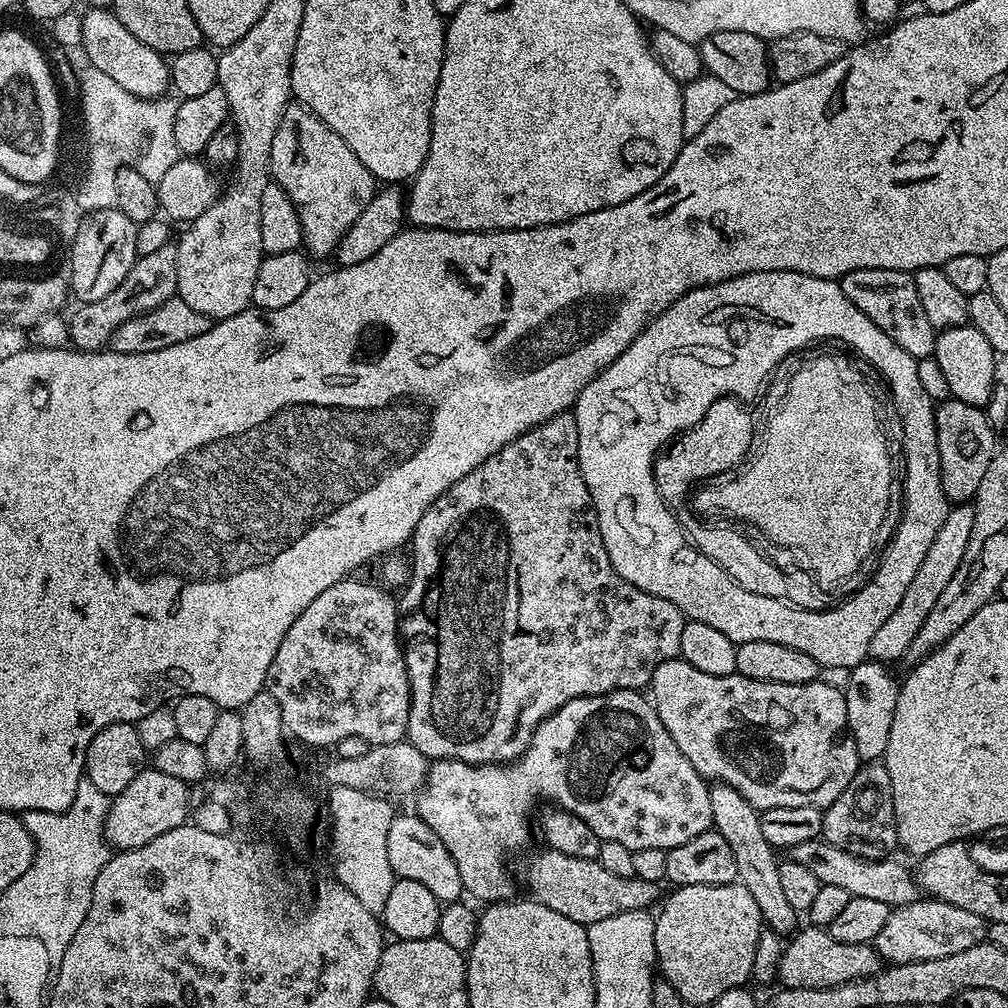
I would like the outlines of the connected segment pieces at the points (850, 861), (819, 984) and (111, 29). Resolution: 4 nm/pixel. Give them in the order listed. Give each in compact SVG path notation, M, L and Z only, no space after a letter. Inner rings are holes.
M823 838L794 846L790 850L790 858L794 862L802 862L802 866L810 866L810 870L814 870L814 876L820 880L821 885L842 886L842 890L846 890L852 896L875 898L878 902L886 902L891 909L901 908L904 904L921 899L922 896L913 869L899 864L896 858L867 860L850 854Z
M801 927L785 943L778 977L779 983L783 987L829 988L838 986L842 982L857 980L863 976L873 976L874 973L880 971L882 959L872 944L838 942L823 927L807 927Z
M89 7L82 15L82 52L86 54L87 63L93 64L109 78L114 78L119 86L137 95L143 100L155 100L163 97L170 88L170 64L161 53L138 42L122 22L118 22L116 13L107 7Z

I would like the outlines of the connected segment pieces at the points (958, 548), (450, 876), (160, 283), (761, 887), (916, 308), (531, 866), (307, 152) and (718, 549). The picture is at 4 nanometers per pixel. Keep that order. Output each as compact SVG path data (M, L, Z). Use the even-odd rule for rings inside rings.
M971 503L958 504L949 507L946 514L946 522L942 522L942 530L938 530L934 538L934 546L926 550L926 558L922 558L922 566L918 566L918 574L910 581L910 587L906 589L906 595L902 602L882 627L874 634L870 641L869 657L877 662L901 661L910 642L914 642L914 634L922 630L922 622L926 622L926 616L930 610L934 610L934 602L938 602L944 587L954 578L954 570L958 570L958 562L962 562L962 554L966 554L966 546L970 544L970 530L974 528L975 507Z
M393 815L386 830L386 851L397 878L419 882L442 902L456 902L465 895L462 878L458 878L458 866L454 866L454 858L446 846L442 846L438 834L434 834L434 830L430 830L430 826L426 826L426 822L422 822L419 816Z
M170 242L162 250L151 252L151 254L137 256L130 274L122 278L118 290L110 290L110 294L106 294L106 298L98 298L98 302L80 304L77 307L78 310L73 314L72 320L67 321L71 347L78 352L101 351L111 341L114 330L122 326L122 322L162 306L162 302L177 295L177 286L178 254L175 243Z
M716 782L708 789L710 794L710 814L712 815L712 828L726 838L726 843L730 845L730 850L734 850L734 862L736 863L736 878L739 884L746 886L750 890L750 895L754 897L754 902L758 902L758 910L763 923L773 932L781 934L792 934L797 931L798 914L794 906L784 896L783 887L778 874L777 849L766 842L766 837L762 835L762 822L760 812L734 786Z
M854 270L850 274L840 277L838 281L842 294L886 334L886 338L894 338L906 354L915 360L927 360L936 351L936 337L938 330L930 326L926 313L922 311L922 302L918 302L918 286L913 273L902 270Z
M549 847L543 851L530 857L524 868L527 895L542 906L550 906L550 910L558 910L558 914L566 914L574 922L587 926L602 922L602 918L614 918L614 914L643 912L661 899L660 888L654 881L642 881L637 876L618 878L618 874L610 874L597 860L574 858Z
M299 102L289 103L283 118L278 122L272 147L270 176L286 190L296 203L304 231L303 247L309 257L335 253L338 242L354 226L354 221L378 190L376 177L358 162L358 154L330 130L314 113Z
M723 396L721 400L713 402L710 410L706 410L704 417L694 427L687 432L681 432L657 455L656 463L652 465L652 473L658 486L658 494L667 502L668 509L676 515L676 521L698 551L706 554L706 558L710 558L718 566L722 566L722 570L726 570L726 574L730 574L730 578L734 578L734 582L738 582L742 590L750 590L750 594L762 594L766 598L784 598L787 597L788 591L782 570L778 570L778 566L774 566L770 558L763 556L745 538L743 531L723 532L720 528L707 528L704 525L707 523L696 515L688 501L688 487L691 484L699 485L701 482L711 481L719 477L716 476L719 472L731 473L731 468L744 455L749 455L748 447L752 444L752 416L744 408L747 407L731 396Z

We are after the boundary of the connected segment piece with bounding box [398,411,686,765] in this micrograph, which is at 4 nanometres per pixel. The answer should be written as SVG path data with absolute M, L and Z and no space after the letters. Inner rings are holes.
M571 411L562 412L559 416L550 418L545 424L539 424L537 428L531 428L529 432L522 434L514 442L502 446L502 450L498 450L498 454L486 458L486 462L482 462L482 466L470 470L470 474L466 474L466 478L454 482L454 486L450 486L450 490L443 492L442 495L428 507L426 514L422 514L422 518L418 522L418 526L414 530L414 534L410 541L410 549L411 548L412 564L410 560L410 575L406 580L408 589L405 590L404 597L399 597L398 600L398 608L401 613L407 614L411 608L416 611L412 616L412 621L410 621L409 624L407 621L407 631L409 628L412 632L420 632L420 637L413 642L412 649L409 647L406 652L406 659L408 661L408 685L410 686L410 706L408 707L408 730L406 733L406 740L426 756L429 761L461 760L467 764L505 765L515 760L516 757L524 755L524 752L528 748L528 744L532 740L532 735L536 732L536 727L550 714L554 714L558 711L567 700L582 698L583 696L601 696L607 692L617 692L623 688L630 688L633 690L647 689L649 685L651 685L652 675L654 674L656 667L662 662L675 660L680 656L682 630L686 623L686 617L678 610L678 606L674 606L670 602L666 602L654 594L646 594L638 586L626 582L626 578L622 578L612 568L610 558L606 554L606 546L602 542L602 534L600 533L600 527L598 526L598 518L596 517L596 508L592 504L590 490L582 478L582 470L580 469L580 463L578 462L578 422Z

